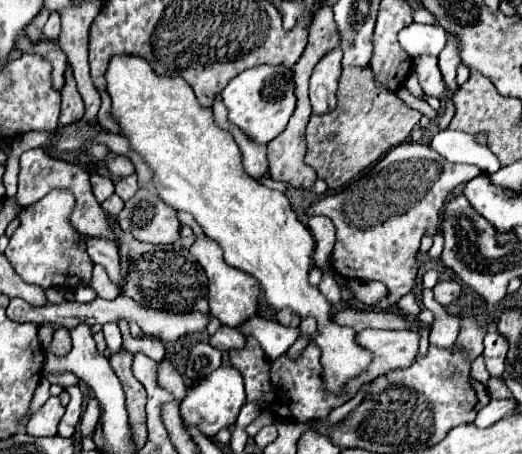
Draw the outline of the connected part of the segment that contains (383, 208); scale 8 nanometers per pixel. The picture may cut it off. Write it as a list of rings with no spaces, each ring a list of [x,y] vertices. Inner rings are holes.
[[[400,143],[392,151],[386,153],[382,161],[376,163],[376,167],[348,185],[344,191],[328,195],[308,207],[308,215],[326,215],[336,225],[336,245],[330,255],[332,267],[336,273],[340,273],[346,279],[358,279],[358,281],[382,281],[388,287],[388,297],[378,303],[378,307],[386,309],[394,305],[402,295],[410,293],[416,285],[416,253],[420,247],[422,235],[434,235],[440,223],[440,211],[444,207],[444,201],[454,193],[454,189],[476,175],[480,175],[482,169],[476,165],[466,163],[450,163],[444,157],[440,157],[436,151],[432,151],[424,143]]]

